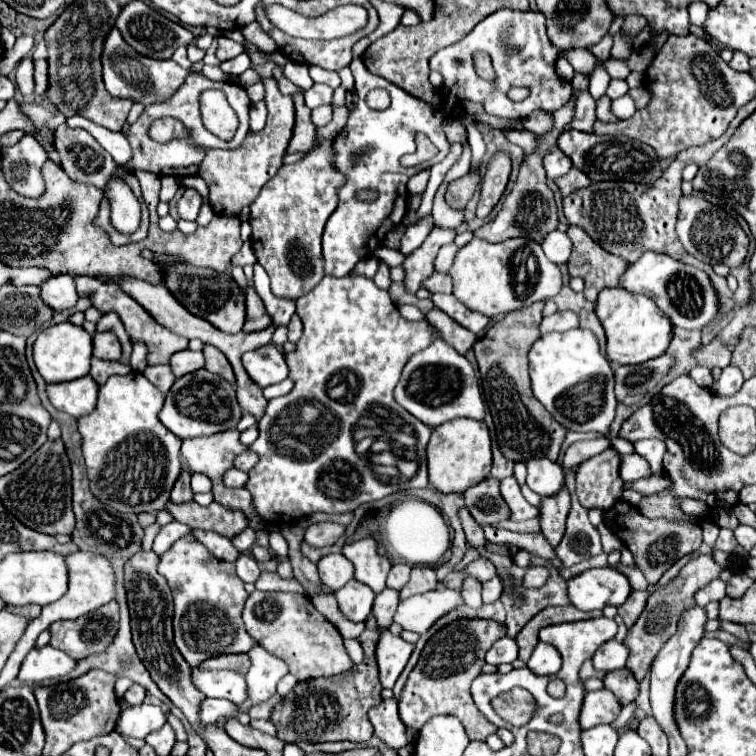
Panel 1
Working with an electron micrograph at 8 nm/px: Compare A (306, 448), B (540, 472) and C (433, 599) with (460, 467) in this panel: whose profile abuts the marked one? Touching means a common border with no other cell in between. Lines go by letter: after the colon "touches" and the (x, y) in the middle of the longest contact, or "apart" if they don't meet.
A: touches (426, 445)
B: apart
C: apart

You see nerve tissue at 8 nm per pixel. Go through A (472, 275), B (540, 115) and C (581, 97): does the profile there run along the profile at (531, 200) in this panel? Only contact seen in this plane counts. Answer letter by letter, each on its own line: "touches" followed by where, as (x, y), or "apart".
A: touches (508, 239)
B: touches (551, 127)
C: touches (573, 110)

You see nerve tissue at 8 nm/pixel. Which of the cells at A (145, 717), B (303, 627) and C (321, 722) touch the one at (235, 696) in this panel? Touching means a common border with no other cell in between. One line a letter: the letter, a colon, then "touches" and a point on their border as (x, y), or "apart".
A: apart
B: apart
C: apart

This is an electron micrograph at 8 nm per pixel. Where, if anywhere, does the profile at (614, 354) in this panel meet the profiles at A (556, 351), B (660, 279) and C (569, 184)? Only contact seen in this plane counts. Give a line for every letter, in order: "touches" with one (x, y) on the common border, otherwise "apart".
A: touches (608, 360)
B: touches (652, 299)
C: apart

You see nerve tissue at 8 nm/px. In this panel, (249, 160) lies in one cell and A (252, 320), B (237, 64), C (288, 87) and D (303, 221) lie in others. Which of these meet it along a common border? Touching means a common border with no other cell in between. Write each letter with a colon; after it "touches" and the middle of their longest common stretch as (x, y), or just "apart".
A: apart
B: touches (242, 72)
C: touches (279, 88)
D: touches (265, 184)

